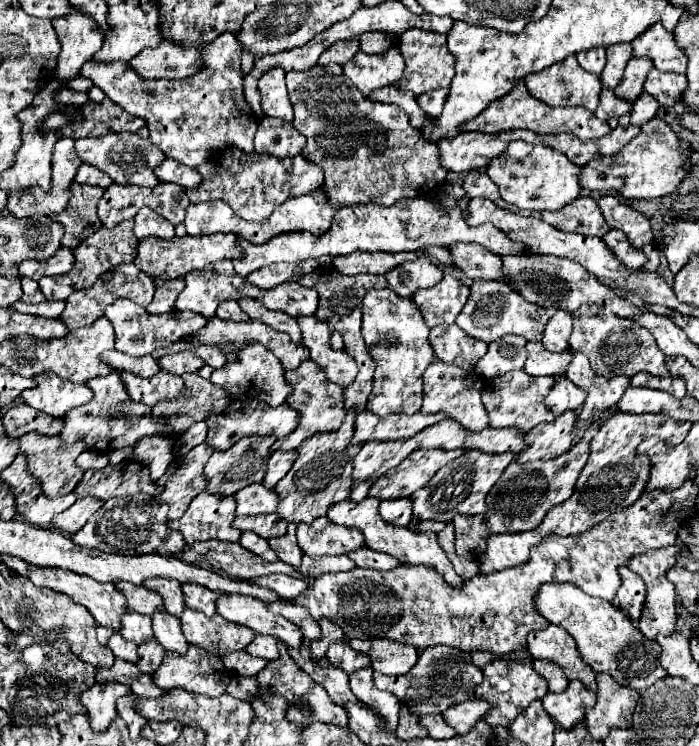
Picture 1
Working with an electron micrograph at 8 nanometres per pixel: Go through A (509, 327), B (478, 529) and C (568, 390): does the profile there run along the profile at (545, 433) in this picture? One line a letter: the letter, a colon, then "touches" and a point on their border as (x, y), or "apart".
A: apart
B: touches (543, 459)
C: touches (566, 411)

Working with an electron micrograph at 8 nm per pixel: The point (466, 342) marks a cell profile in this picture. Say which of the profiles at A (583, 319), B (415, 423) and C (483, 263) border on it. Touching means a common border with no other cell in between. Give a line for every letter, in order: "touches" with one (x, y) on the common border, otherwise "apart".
A: apart
B: apart
C: apart

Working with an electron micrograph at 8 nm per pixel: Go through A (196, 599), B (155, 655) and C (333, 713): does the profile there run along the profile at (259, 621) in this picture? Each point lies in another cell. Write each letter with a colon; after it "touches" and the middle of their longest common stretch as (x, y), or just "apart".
A: touches (215, 602)
B: apart
C: touches (283, 643)

